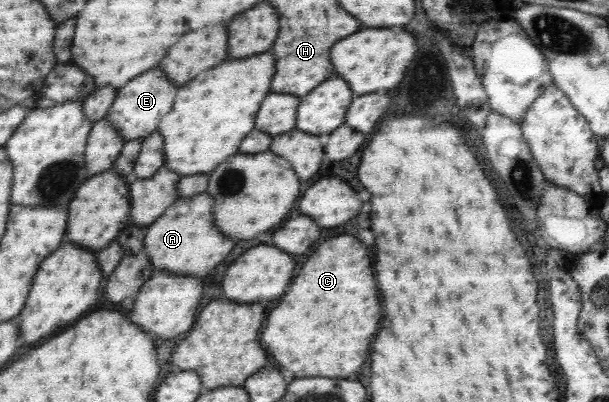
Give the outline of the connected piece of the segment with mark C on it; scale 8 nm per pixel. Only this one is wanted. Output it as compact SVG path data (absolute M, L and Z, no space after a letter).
M340 235L316 247L316 251L306 259L300 273L292 279L288 293L284 293L278 307L268 313L260 339L266 351L278 359L276 363L294 377L330 377L354 381L370 355L370 343L378 331L380 319L382 311L378 305L376 281L368 251L352 235Z

